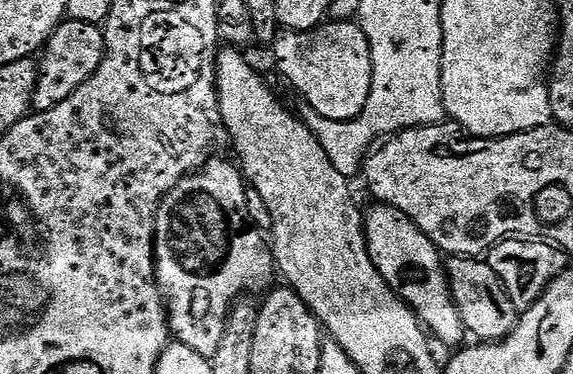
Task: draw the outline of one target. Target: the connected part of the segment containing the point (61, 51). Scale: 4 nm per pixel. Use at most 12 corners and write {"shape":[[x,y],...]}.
{"shape":[[64,18],[37,59],[31,105],[73,97],[101,65],[104,28]]}

